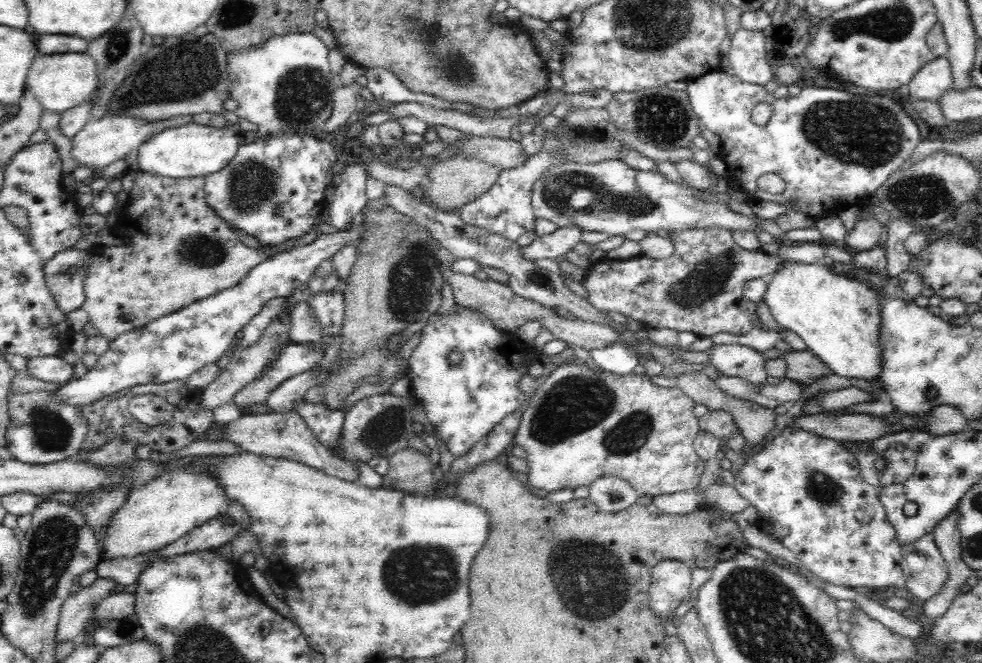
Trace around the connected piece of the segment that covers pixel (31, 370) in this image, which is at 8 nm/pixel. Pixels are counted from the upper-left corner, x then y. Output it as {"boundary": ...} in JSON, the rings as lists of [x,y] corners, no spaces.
{"boundary":[[[44,356],[27,358],[26,369],[23,374],[36,380],[62,385],[71,380],[74,371],[74,367],[66,364],[59,356]]]}

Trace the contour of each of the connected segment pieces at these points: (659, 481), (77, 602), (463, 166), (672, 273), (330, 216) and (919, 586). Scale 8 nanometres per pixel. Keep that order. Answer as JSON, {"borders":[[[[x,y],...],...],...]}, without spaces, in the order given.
{"borders":[[[[575,359],[558,365],[542,377],[536,394],[522,410],[522,422],[514,443],[528,453],[531,486],[551,493],[558,489],[592,486],[598,478],[615,476],[628,482],[638,496],[653,498],[696,488],[705,462],[693,445],[700,432],[699,419],[694,413],[695,402],[679,388],[660,387],[650,379],[646,373],[618,375],[600,367],[592,369],[588,363],[578,363]]],[[[98,577],[91,586],[72,594],[61,607],[56,637],[53,638],[56,647],[64,642],[77,642],[84,632],[84,626],[95,616],[98,605],[117,594],[117,586],[119,583],[112,579]]],[[[455,156],[449,160],[440,161],[429,170],[428,179],[415,192],[423,199],[440,210],[456,212],[463,204],[476,200],[489,192],[496,185],[500,174],[503,172],[498,166],[491,166],[478,158],[470,156]]],[[[678,230],[678,232],[670,232],[672,233],[673,238],[670,240],[673,242],[675,247],[674,255],[671,258],[663,259],[663,260],[652,260],[647,258],[644,255],[640,255],[638,257],[633,257],[628,260],[611,260],[605,258],[601,255],[598,258],[595,258],[593,264],[586,268],[582,286],[586,292],[585,300],[588,301],[588,304],[591,304],[596,310],[609,313],[616,312],[616,314],[622,314],[622,316],[627,316],[630,320],[634,320],[634,322],[641,323],[645,328],[668,328],[670,330],[676,330],[676,332],[692,332],[695,336],[698,337],[706,337],[706,336],[714,336],[714,334],[720,334],[720,332],[726,332],[726,334],[732,334],[732,336],[746,336],[752,328],[760,328],[760,330],[765,329],[764,325],[762,325],[762,319],[760,319],[759,315],[759,304],[762,301],[753,301],[748,300],[743,297],[743,286],[745,282],[755,278],[763,278],[768,280],[771,278],[771,274],[775,273],[775,270],[779,267],[779,264],[784,262],[780,261],[778,257],[770,256],[761,250],[759,251],[746,251],[745,249],[740,248],[740,246],[736,245],[731,232],[727,230]]],[[[358,159],[355,162],[350,160],[342,174],[344,182],[338,186],[336,195],[327,204],[327,223],[336,232],[350,228],[354,218],[366,206],[366,180],[369,174],[366,174],[361,163]]],[[[931,534],[901,549],[903,573],[912,596],[926,603],[943,592],[948,581],[948,563],[934,544]]]]}

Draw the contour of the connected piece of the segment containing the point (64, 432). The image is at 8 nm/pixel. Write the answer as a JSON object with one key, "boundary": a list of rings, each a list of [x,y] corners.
{"boundary":[[[13,390],[8,397],[10,422],[4,434],[7,443],[9,458],[26,464],[43,465],[64,459],[74,458],[80,451],[80,445],[87,433],[86,419],[79,413],[78,406],[66,406],[53,400],[52,393],[35,393],[26,395],[14,395]]]}

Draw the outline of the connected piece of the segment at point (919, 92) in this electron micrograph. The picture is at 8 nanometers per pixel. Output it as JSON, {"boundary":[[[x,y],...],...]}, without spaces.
{"boundary":[[[942,58],[925,64],[909,82],[909,100],[912,103],[939,99],[951,88],[952,77],[949,62]]]}

